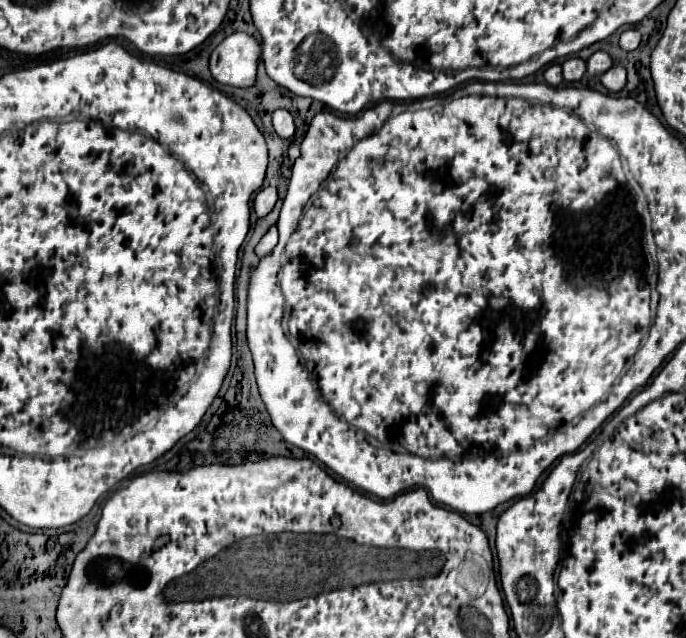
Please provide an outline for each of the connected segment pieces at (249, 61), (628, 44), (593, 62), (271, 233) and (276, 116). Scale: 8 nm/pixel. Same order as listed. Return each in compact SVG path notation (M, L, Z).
M248 33L228 35L210 55L210 73L218 83L252 87L262 57L260 43Z
M626 29L620 35L620 47L624 51L634 51L640 45L640 31L638 29Z
M596 51L590 59L588 59L588 73L590 75L602 75L604 71L608 71L612 67L612 59L608 53L604 51Z
M272 225L272 227L266 231L266 235L260 239L260 243L256 245L256 255L258 255L258 257L268 255L268 253L274 249L276 241L278 241L278 231L276 231L276 225Z
M276 109L272 113L272 125L280 137L292 137L294 135L294 119L286 109Z

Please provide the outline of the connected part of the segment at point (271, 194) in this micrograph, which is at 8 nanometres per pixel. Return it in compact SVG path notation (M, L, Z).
M264 187L264 189L260 189L256 193L256 197L254 197L254 211L256 211L256 215L258 217L268 215L272 211L272 207L274 207L276 201L278 201L276 187Z

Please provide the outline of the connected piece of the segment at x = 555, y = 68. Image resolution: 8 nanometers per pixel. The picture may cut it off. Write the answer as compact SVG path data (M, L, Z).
M558 63L548 65L546 71L544 71L544 79L546 79L548 85L554 85L554 87L560 85L562 83L562 67Z

